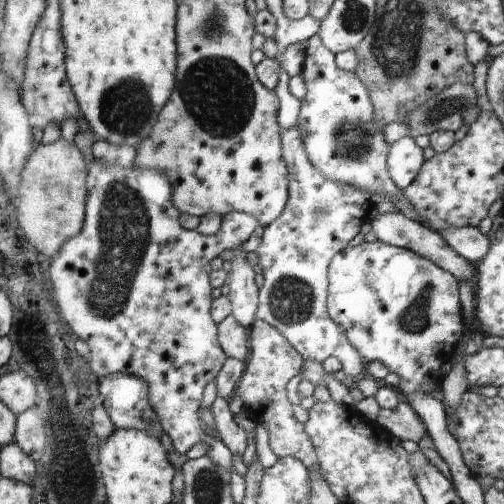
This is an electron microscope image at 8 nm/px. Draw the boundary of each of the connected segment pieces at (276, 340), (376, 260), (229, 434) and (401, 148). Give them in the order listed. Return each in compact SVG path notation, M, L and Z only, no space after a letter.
M258 318L251 324L250 344L252 354L235 390L235 394L238 394L243 402L246 416L255 424L264 424L268 428L268 444L277 458L292 456L301 460L307 469L319 470L313 441L308 433L304 432L302 423L294 418L292 404L286 396L286 386L290 378L302 370L303 356L277 328L274 328L274 325Z
M364 241L332 256L328 266L328 280L330 318L345 332L360 356L367 363L382 362L390 372L401 377L395 388L403 400L407 401L414 392L434 396L435 391L443 386L445 371L455 358L456 344L462 338L462 308L456 277L441 265L434 264L429 257L421 257L410 249L382 241Z
M224 398L214 400L210 410L216 423L219 443L223 444L234 455L242 458L246 450L247 434L244 428L234 421L234 415L228 408L229 401Z
M405 136L390 144L386 166L389 168L390 178L398 185L398 190L410 186L425 166L423 150L414 139L415 137Z

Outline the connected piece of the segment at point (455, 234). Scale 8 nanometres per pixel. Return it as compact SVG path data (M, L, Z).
M478 227L444 228L439 234L450 248L454 248L475 266L485 259L490 248L489 238Z

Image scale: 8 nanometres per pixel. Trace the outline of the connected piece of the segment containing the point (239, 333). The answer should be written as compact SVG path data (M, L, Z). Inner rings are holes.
M230 313L220 324L217 324L218 344L227 357L235 358L242 363L248 360L248 334Z

